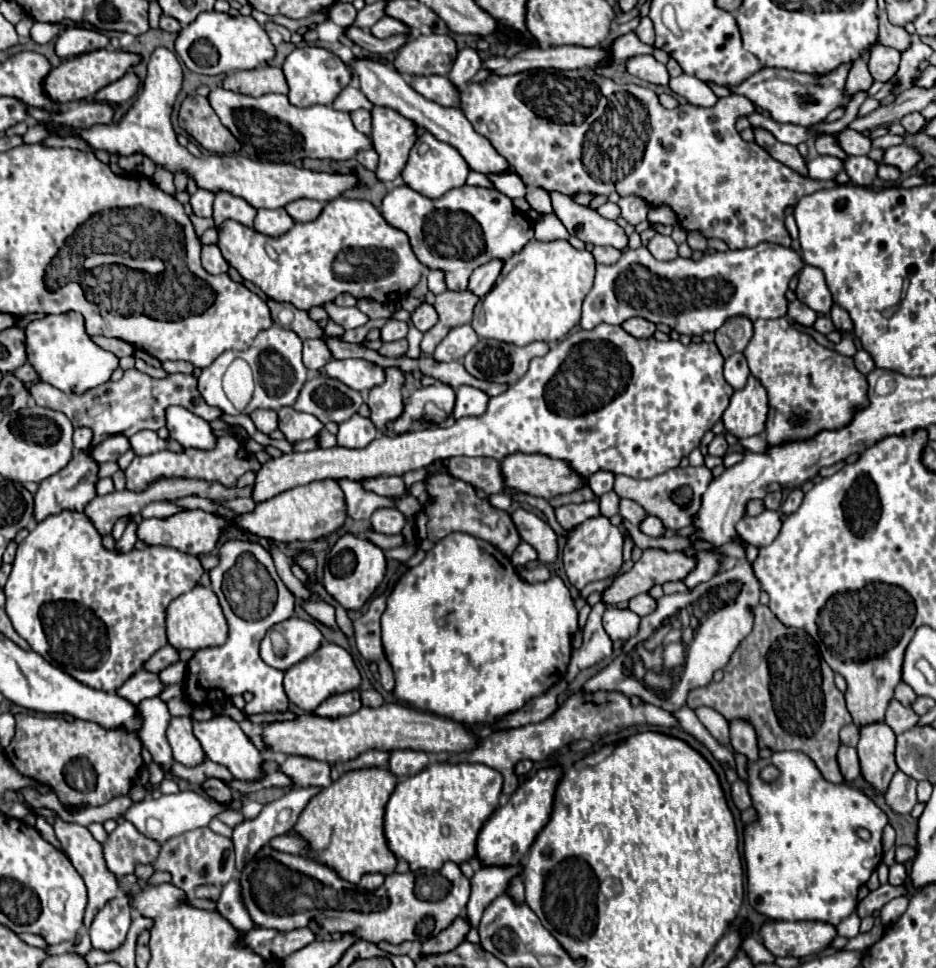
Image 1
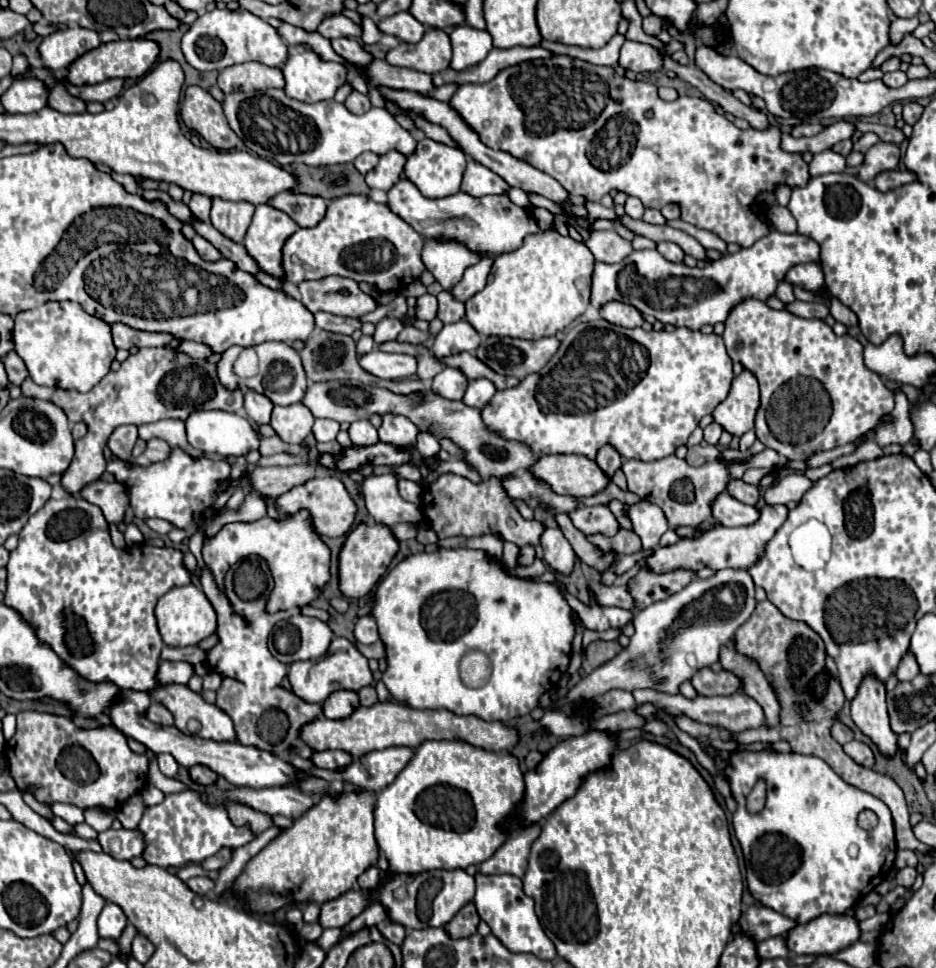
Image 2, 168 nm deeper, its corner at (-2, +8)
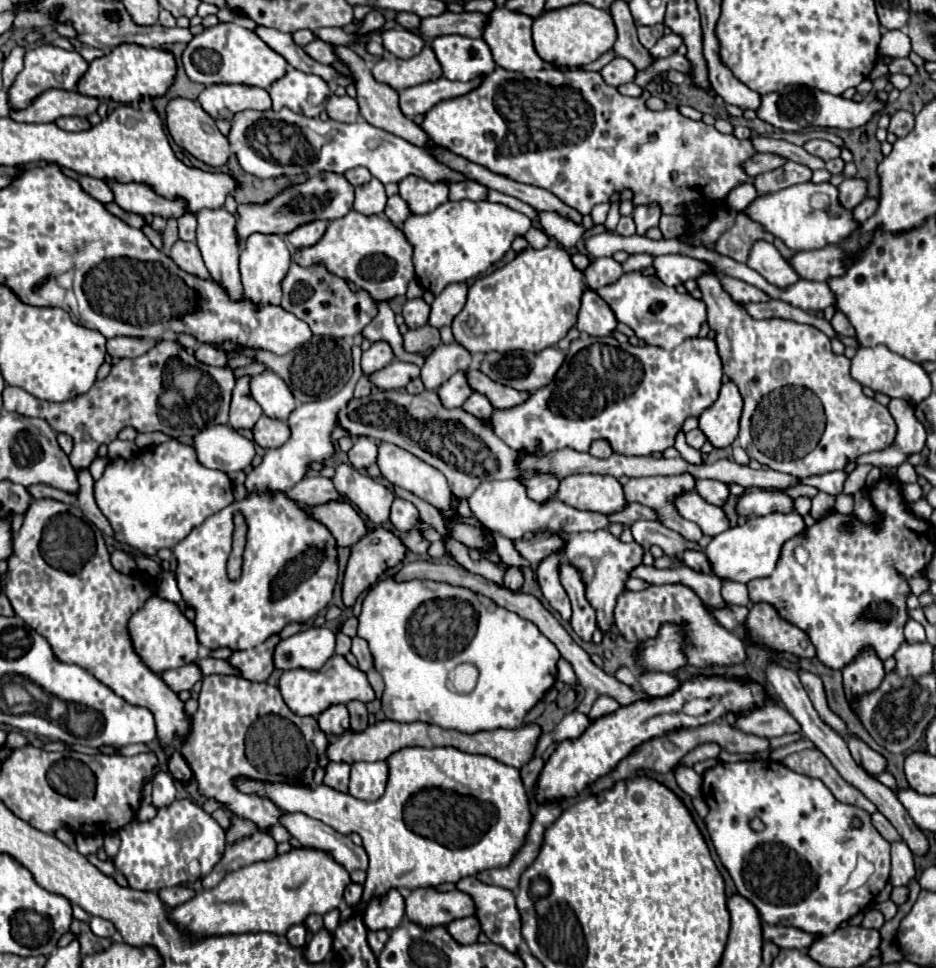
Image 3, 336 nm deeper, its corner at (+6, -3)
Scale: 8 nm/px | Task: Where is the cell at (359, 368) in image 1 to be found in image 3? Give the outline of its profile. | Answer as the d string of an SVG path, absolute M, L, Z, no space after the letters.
M394 360L382 370L372 372L368 380L372 382L372 386L380 390L398 390L398 388L404 388L416 376L420 376L420 368L416 364Z

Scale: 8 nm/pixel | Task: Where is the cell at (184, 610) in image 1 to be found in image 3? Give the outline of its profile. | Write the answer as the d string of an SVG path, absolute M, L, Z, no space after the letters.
M152 596L132 616L132 622L128 624L128 628L132 634L132 642L136 646L136 652L140 654L140 658L144 658L146 666L152 668L156 674L162 674L164 670L170 670L170 668L180 668L180 666L190 664L198 658L200 642L196 636L196 626L170 600L164 600L160 596Z

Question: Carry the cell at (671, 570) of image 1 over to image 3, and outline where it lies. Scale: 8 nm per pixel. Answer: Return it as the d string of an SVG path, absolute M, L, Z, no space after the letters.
M768 514L754 516L742 526L734 526L710 540L706 546L706 558L710 562L710 572L724 580L734 582L750 582L754 578L770 576L776 568L780 546L792 538L792 534L800 534L804 530L804 520L800 514Z

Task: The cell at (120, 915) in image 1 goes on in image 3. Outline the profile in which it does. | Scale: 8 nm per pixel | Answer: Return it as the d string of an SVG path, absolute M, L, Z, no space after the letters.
M92 916L88 924L90 924L92 932L94 932L96 936L100 936L100 938L114 938L114 936L116 936L116 928L114 928L114 924L108 922L108 920L104 920L104 918Z

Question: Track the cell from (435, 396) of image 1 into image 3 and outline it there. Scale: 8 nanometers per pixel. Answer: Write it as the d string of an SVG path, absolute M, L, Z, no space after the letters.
M456 372L436 390L436 394L440 396L444 408L458 408L472 394L472 390L464 378L464 372Z

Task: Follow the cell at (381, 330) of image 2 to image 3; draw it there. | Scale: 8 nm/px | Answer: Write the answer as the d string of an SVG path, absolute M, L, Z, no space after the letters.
M374 342L364 354L362 354L362 370L364 374L372 374L380 368L384 368L386 364L390 364L394 358L394 352L390 348L388 342Z

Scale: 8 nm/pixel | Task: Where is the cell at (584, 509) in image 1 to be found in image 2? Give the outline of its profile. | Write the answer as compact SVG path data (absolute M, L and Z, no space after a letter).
M606 505L596 507L580 507L570 513L570 519L576 529L580 529L584 535L602 533L604 537L614 537L620 529L616 517Z

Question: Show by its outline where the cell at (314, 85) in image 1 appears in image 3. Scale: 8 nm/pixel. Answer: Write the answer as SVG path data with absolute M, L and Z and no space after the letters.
M288 68L288 72L270 86L272 108L278 112L282 108L290 108L292 112L316 118L330 98L330 88L326 80L316 74L306 74L296 68Z

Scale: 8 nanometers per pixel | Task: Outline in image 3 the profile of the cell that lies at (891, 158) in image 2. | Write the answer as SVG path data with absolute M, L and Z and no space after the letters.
M846 178L840 186L840 200L848 208L856 208L868 192L868 180L866 178Z

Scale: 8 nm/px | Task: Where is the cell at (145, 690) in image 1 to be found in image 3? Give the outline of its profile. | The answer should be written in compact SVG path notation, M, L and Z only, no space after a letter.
M186 664L186 666L180 666L178 670L166 670L160 676L174 692L190 690L202 678L202 674L200 674L196 664Z

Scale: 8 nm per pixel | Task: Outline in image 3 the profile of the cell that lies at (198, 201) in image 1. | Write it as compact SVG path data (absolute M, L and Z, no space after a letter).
M184 212L178 218L178 232L180 232L182 240L194 242L196 240L196 216L190 214L190 212Z

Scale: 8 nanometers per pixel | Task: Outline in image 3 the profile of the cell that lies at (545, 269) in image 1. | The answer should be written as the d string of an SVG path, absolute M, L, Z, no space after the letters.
M554 244L554 246L546 246L542 250L526 248L512 262L494 270L492 274L476 278L470 284L466 306L452 322L452 334L454 334L456 342L462 344L472 354L492 352L492 350L496 350L496 352L544 350L548 346L554 346L558 340L562 340L568 334L568 330L576 324L584 290L586 290L584 274L582 274L582 270L578 270L572 264L570 254L562 246Z

